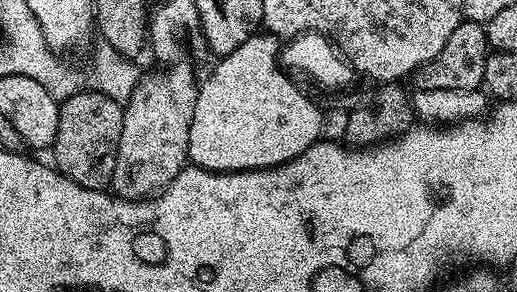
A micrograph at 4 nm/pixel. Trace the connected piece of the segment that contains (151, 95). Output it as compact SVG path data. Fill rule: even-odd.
M175 62L163 67L162 72L148 71L138 81L135 92L122 109L122 129L120 146L116 154L116 166L112 170L110 188L113 195L124 200L144 200L167 188L188 164L188 130L192 130L192 114L196 114L199 77L194 77L190 64Z

